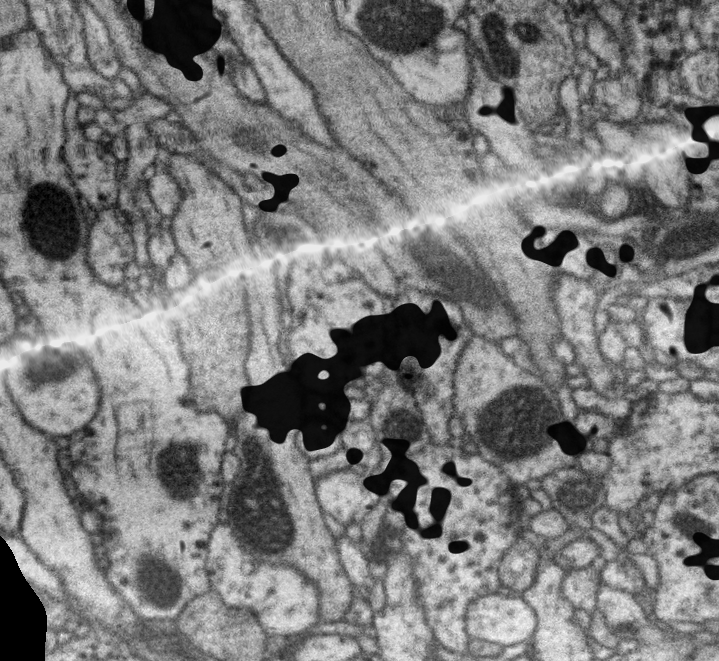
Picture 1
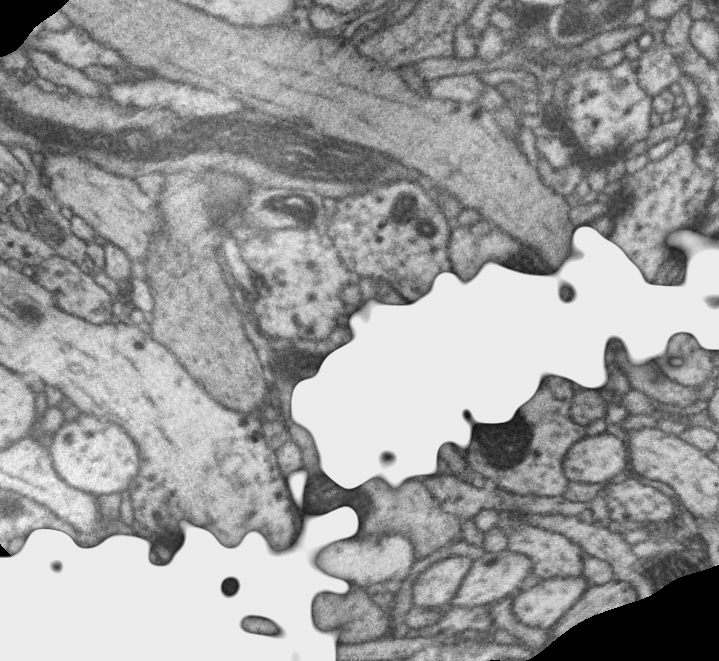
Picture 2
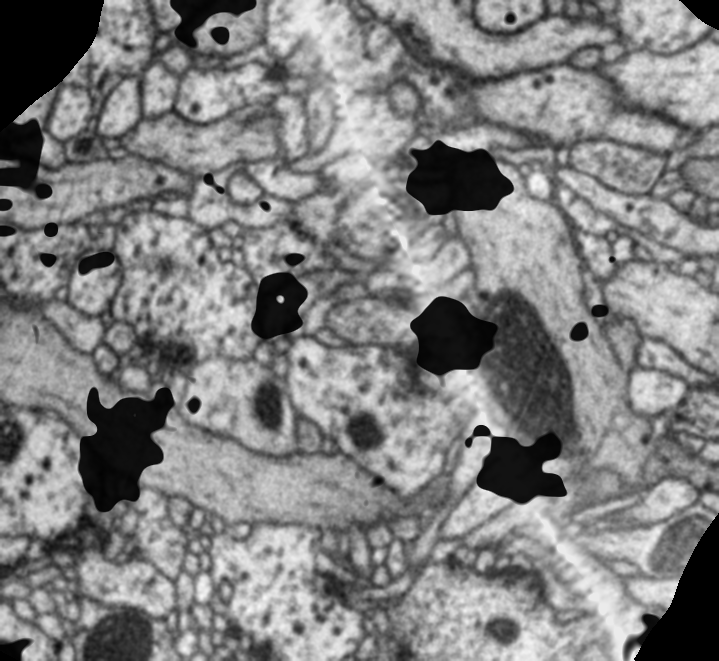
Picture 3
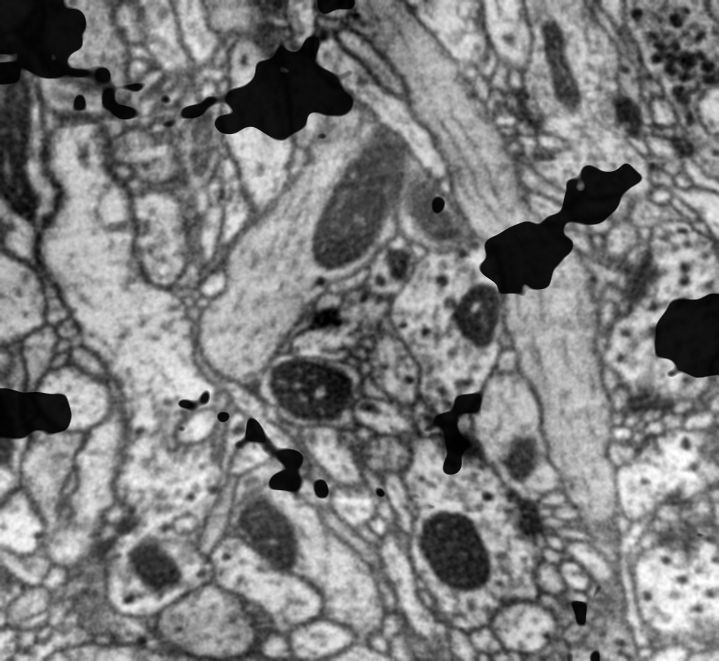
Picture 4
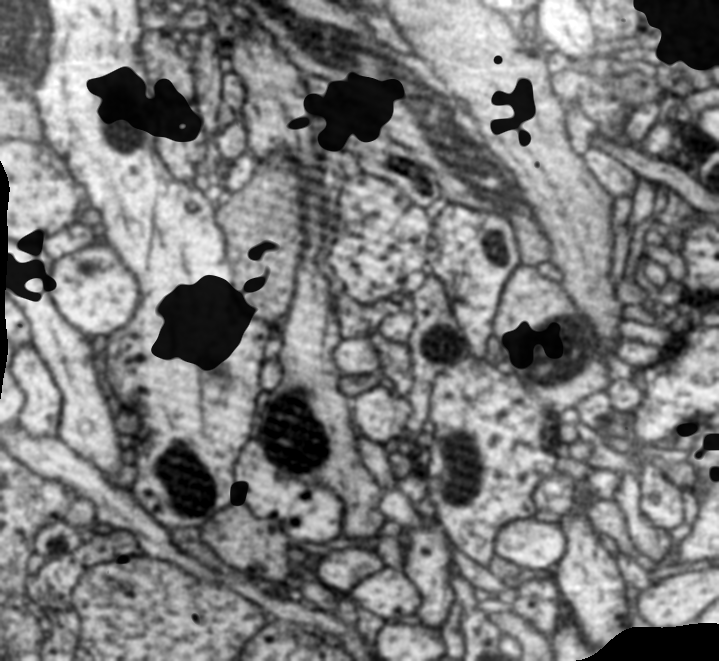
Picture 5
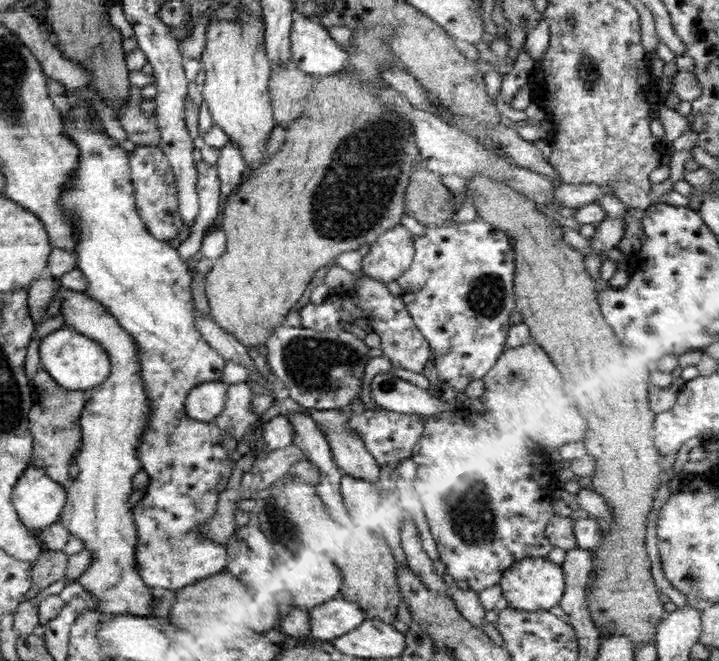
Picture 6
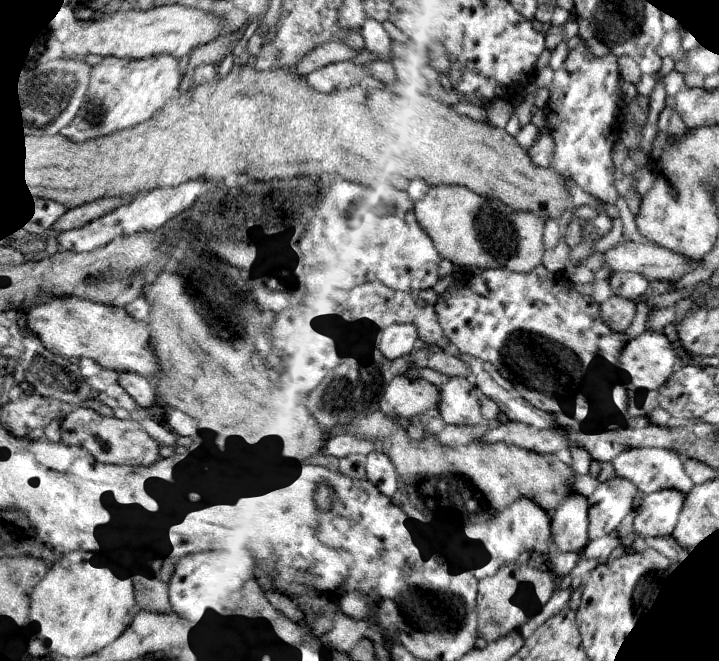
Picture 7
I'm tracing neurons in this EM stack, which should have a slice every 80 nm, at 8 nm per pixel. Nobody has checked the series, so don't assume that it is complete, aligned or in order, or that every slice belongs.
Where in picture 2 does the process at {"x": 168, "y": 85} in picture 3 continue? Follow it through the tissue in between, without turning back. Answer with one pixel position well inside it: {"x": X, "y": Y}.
{"x": 437, "y": 585}

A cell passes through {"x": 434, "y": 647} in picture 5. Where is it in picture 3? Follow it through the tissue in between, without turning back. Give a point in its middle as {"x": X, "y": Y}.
{"x": 70, "y": 112}

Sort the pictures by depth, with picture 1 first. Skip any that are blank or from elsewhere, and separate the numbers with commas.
1, 5, 2, 7, 4, 6, 3

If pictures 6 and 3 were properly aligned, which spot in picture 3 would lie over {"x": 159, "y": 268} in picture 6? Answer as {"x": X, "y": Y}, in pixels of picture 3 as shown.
{"x": 548, "y": 132}

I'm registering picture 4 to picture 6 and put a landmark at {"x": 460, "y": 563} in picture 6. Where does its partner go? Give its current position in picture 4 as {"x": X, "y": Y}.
{"x": 448, "y": 598}

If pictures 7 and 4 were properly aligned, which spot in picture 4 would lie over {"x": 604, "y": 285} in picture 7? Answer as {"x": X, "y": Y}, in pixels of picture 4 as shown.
{"x": 562, "y": 557}

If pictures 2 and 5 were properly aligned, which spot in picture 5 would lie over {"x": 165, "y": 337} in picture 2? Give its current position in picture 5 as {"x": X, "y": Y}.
{"x": 228, "y": 220}

